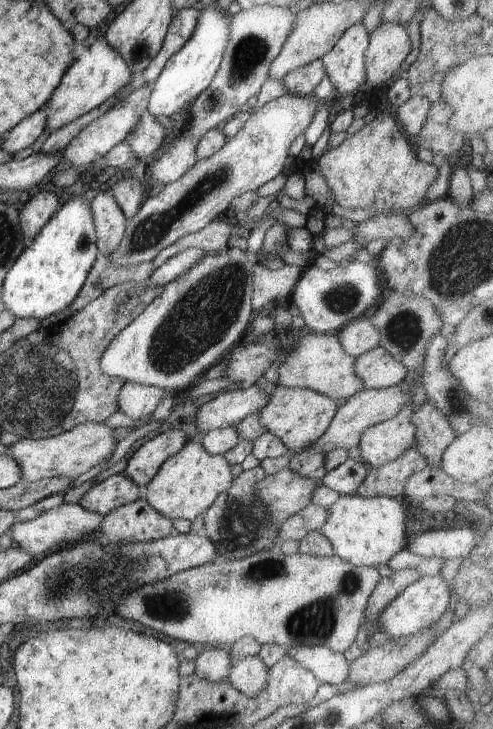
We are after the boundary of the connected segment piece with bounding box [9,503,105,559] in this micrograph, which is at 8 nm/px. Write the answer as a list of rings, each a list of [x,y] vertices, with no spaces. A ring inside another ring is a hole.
[[[60,504],[57,508],[48,510],[34,520],[22,520],[10,529],[10,537],[24,550],[28,550],[36,559],[46,556],[50,549],[58,544],[75,544],[87,537],[99,535],[99,529],[105,516],[82,509],[78,504]]]

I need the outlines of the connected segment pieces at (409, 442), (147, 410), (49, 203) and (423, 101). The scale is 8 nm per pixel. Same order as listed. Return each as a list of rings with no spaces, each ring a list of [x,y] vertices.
[[[404,406],[394,418],[380,422],[366,432],[360,440],[360,458],[369,467],[388,464],[417,444],[416,426],[412,423],[414,408]]]
[[[125,382],[118,396],[118,411],[123,412],[134,419],[142,419],[148,414],[153,414],[156,406],[162,402],[162,398],[172,391],[148,385]]]
[[[38,192],[21,206],[22,210],[20,210],[18,218],[20,218],[20,230],[26,238],[38,236],[38,232],[54,216],[54,212],[58,212],[58,208],[62,208],[56,195],[52,192]]]
[[[411,96],[404,104],[397,107],[398,124],[402,126],[408,137],[413,139],[420,134],[420,130],[426,124],[430,108],[432,108],[432,102],[428,96]]]

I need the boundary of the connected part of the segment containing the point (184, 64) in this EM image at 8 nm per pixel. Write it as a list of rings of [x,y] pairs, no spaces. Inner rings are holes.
[[[212,4],[204,10],[199,10],[198,24],[190,36],[190,40],[180,48],[164,66],[162,74],[152,84],[150,102],[147,111],[156,118],[178,114],[189,109],[192,103],[206,88],[212,84],[223,60],[224,50],[230,34],[230,15],[218,8],[218,4]]]

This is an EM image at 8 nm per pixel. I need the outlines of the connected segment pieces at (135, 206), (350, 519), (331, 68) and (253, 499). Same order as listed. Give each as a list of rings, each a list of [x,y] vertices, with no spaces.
[[[125,173],[112,186],[110,192],[127,220],[134,218],[138,214],[138,210],[142,208],[142,204],[144,204],[142,202],[144,200],[144,184],[130,173]]]
[[[340,495],[340,499],[328,508],[328,518],[319,532],[324,534],[334,546],[334,553],[341,560],[358,567],[380,568],[386,565],[396,554],[406,549],[406,512],[401,500],[382,496],[360,497]]]
[[[362,23],[350,26],[338,43],[319,60],[328,72],[327,78],[336,86],[337,94],[332,99],[323,100],[320,108],[335,105],[336,100],[359,89],[367,80],[365,55],[369,46],[369,35]]]
[[[262,466],[243,471],[204,514],[206,537],[214,544],[218,555],[224,556],[226,560],[242,560],[262,550],[275,549],[278,546],[276,536],[280,532],[280,524],[274,524],[272,514],[266,512],[266,504],[262,504],[262,500],[256,496],[256,484],[264,478],[266,472],[262,470]]]

